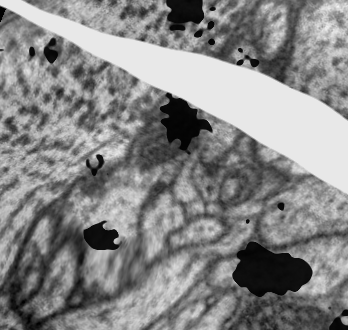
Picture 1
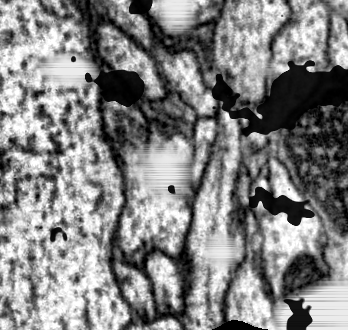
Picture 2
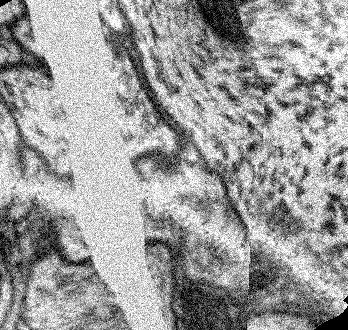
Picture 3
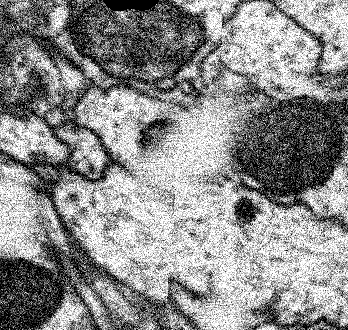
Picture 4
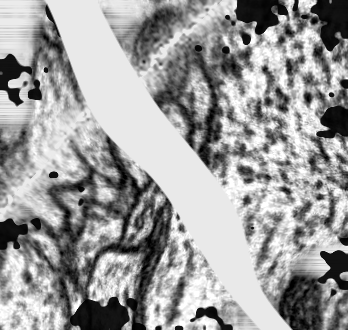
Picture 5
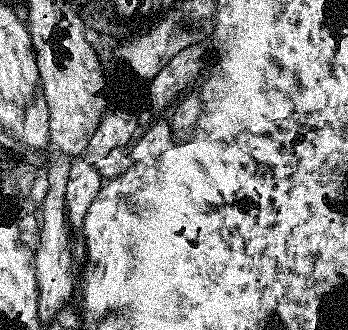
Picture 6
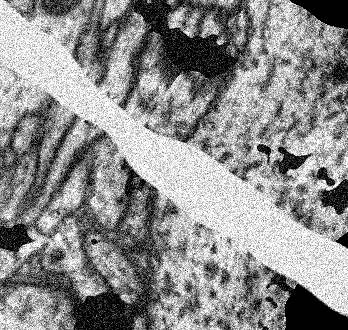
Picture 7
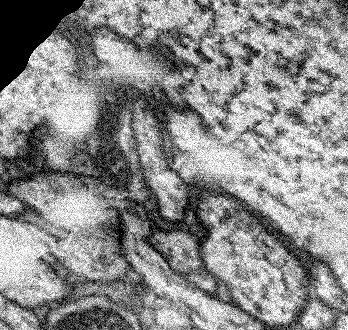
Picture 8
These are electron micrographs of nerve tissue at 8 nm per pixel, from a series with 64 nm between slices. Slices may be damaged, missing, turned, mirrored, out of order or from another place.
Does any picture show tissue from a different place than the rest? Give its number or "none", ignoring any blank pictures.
4

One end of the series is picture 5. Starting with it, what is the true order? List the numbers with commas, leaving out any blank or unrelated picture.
5, 3, 8, 6, 7, 2, 1

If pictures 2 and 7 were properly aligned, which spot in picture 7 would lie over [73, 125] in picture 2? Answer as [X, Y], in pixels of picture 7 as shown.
[188, 245]

